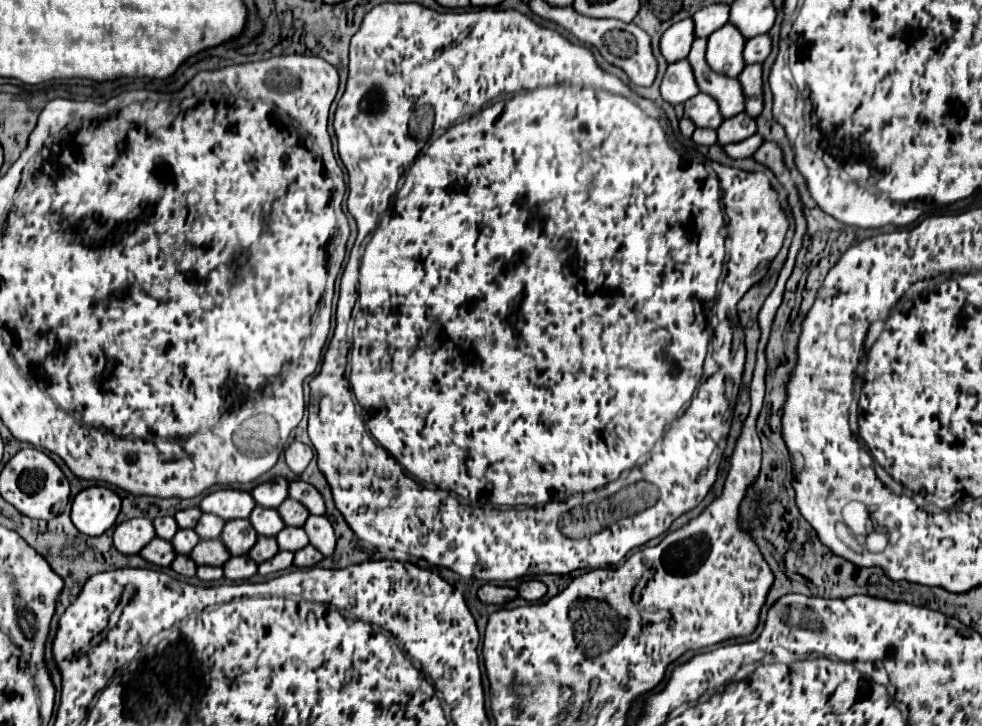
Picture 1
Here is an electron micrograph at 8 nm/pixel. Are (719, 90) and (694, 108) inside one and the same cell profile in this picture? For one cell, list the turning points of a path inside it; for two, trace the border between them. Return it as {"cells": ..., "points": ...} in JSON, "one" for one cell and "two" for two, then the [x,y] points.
{"cells":"two","points":[[700,93],[708,94],[708,96],[714,98],[714,100],[718,103],[718,108],[720,114],[723,116],[723,119]]}

